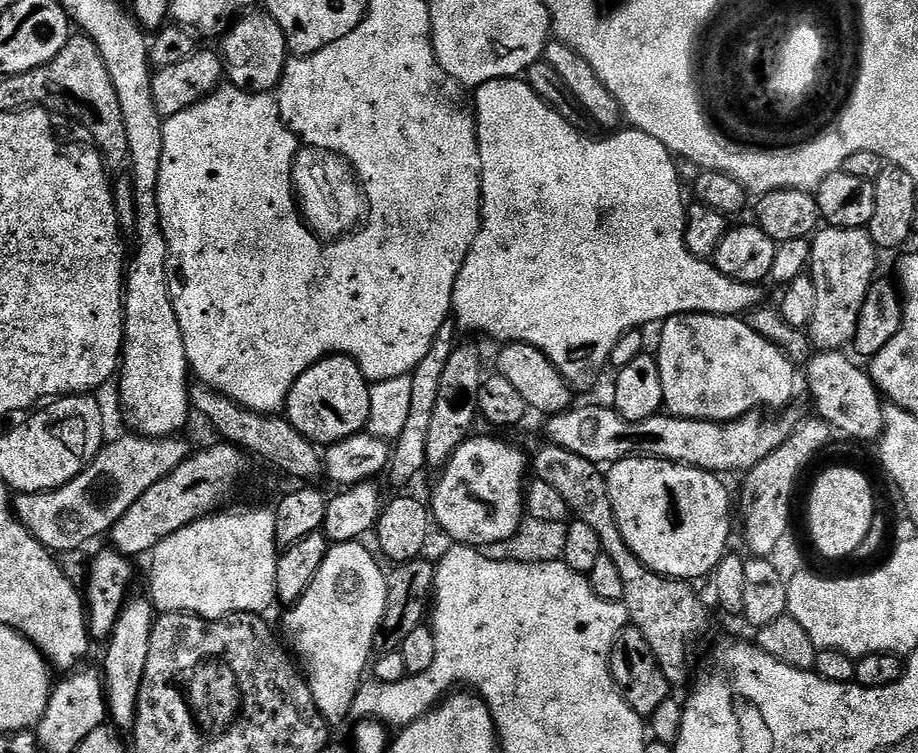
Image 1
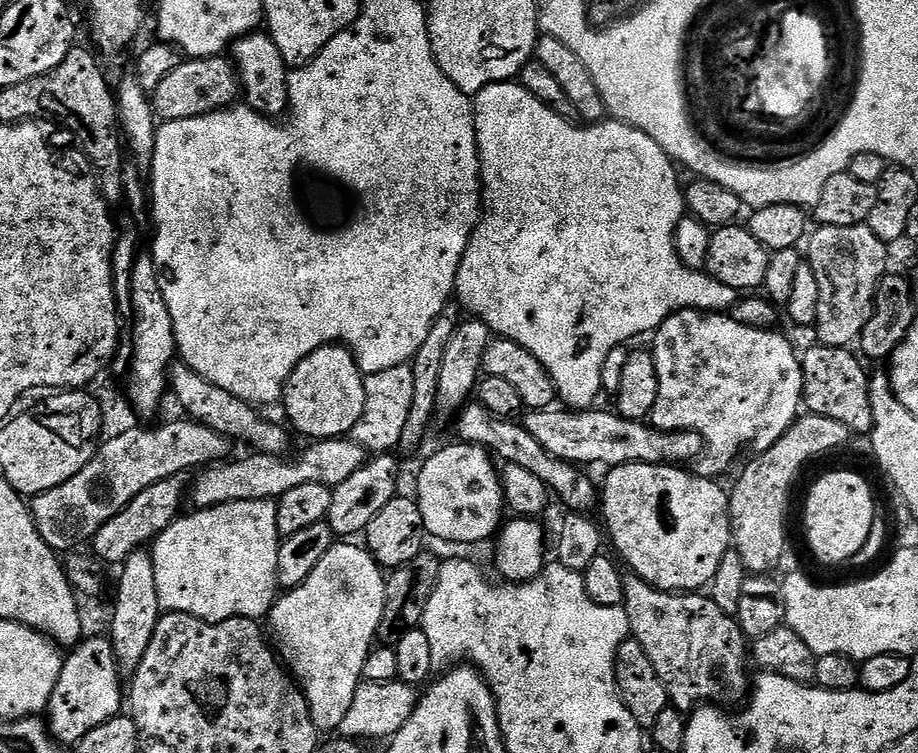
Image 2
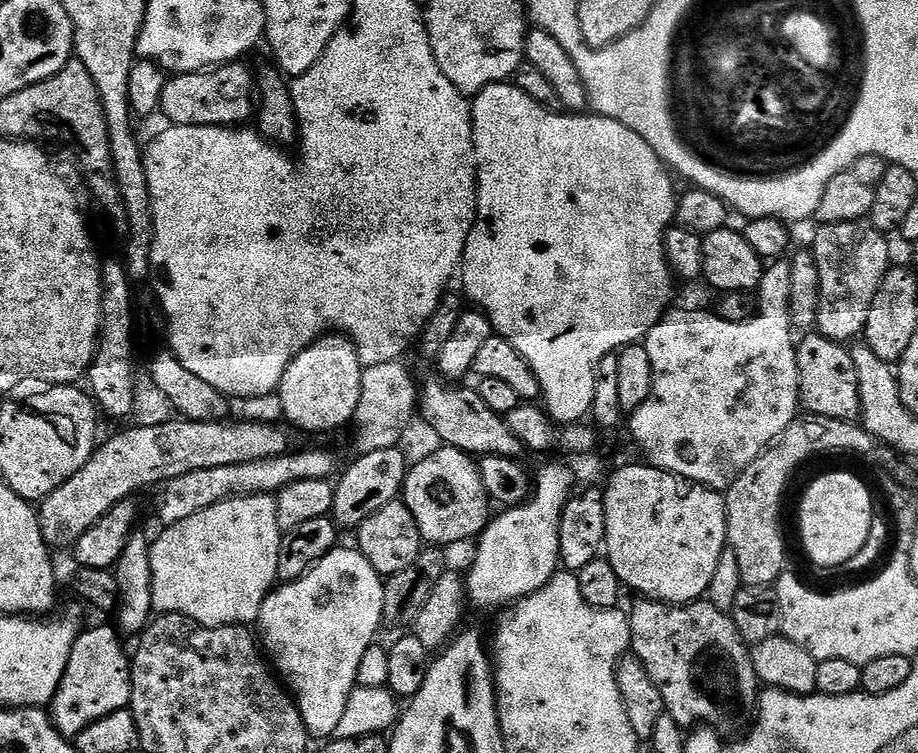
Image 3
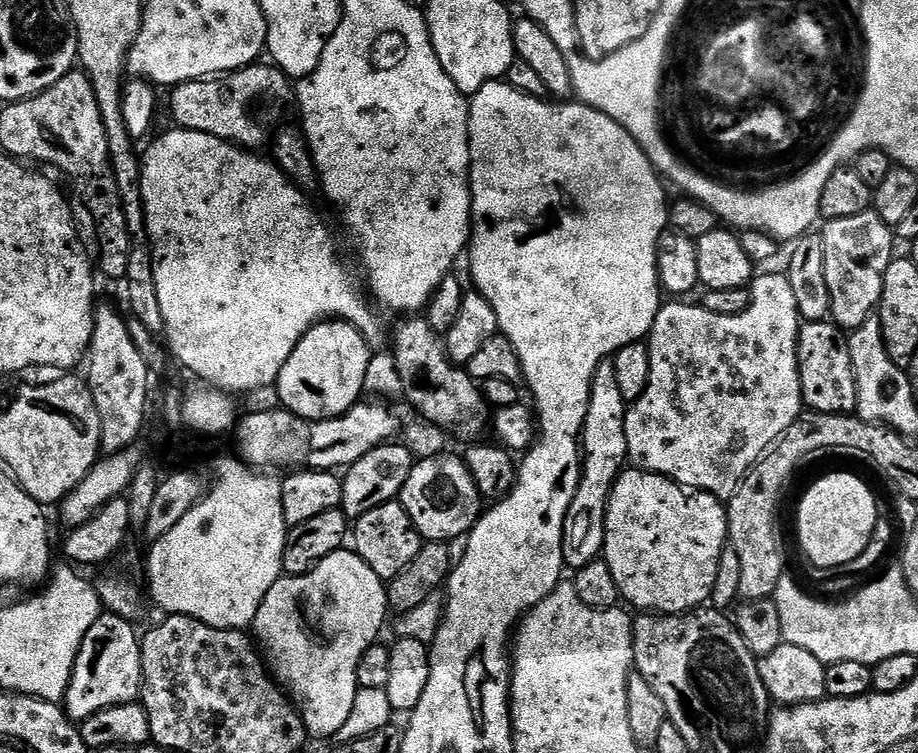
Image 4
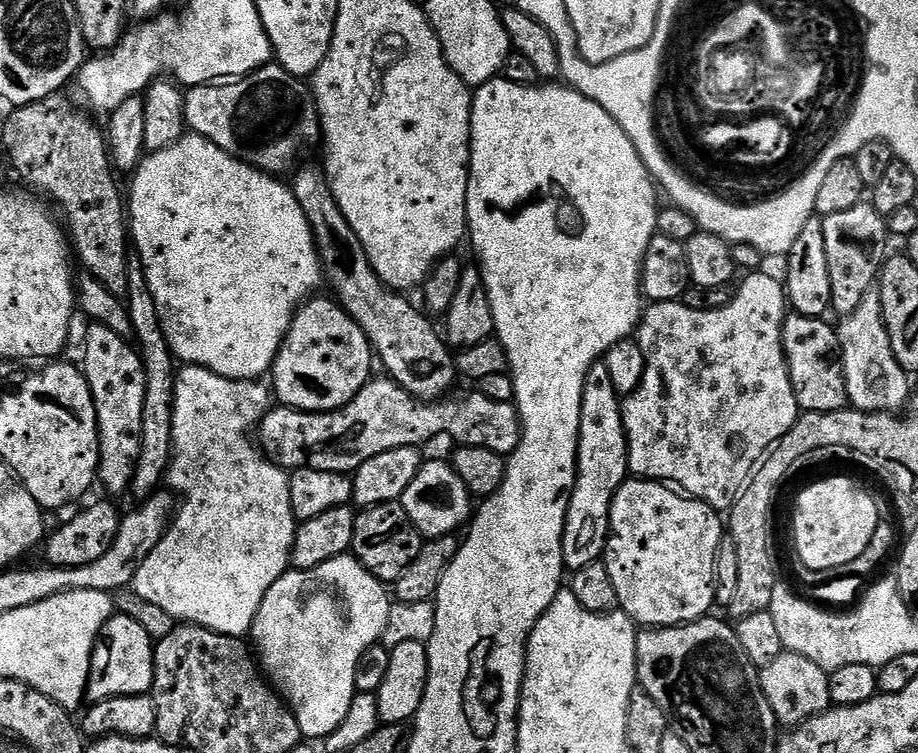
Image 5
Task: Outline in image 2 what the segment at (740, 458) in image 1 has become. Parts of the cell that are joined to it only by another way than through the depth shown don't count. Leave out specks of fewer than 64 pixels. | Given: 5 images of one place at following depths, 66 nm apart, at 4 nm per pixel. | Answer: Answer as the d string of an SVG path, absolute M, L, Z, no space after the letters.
M553 406L529 411L522 423L526 430L530 430L530 434L534 434L542 450L554 454L554 458L581 466L604 464L608 468L617 468L623 464L663 463L684 466L687 460L695 461L701 455L702 441L696 432L664 432L643 420L622 418L612 410L596 411L565 410Z

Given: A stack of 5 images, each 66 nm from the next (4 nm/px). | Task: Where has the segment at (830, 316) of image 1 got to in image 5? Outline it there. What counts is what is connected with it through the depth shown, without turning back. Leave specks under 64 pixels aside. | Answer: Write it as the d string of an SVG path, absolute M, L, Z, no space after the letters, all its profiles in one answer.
M862 202L851 210L841 210L839 214L823 217L826 234L826 262L830 266L830 294L832 312L849 316L858 310L858 302L877 287L880 269L884 267L889 255L888 240L890 233L888 221L874 210L870 202Z

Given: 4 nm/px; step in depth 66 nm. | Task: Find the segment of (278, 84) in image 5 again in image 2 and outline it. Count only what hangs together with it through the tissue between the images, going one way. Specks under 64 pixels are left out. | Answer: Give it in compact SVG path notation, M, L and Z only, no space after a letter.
M218 55L209 56L206 60L185 59L174 70L170 70L167 78L162 78L162 82L150 95L152 108L157 117L161 121L166 121L198 118L202 114L210 114L220 108L235 105L236 95L239 97L241 92L233 61L223 55Z

